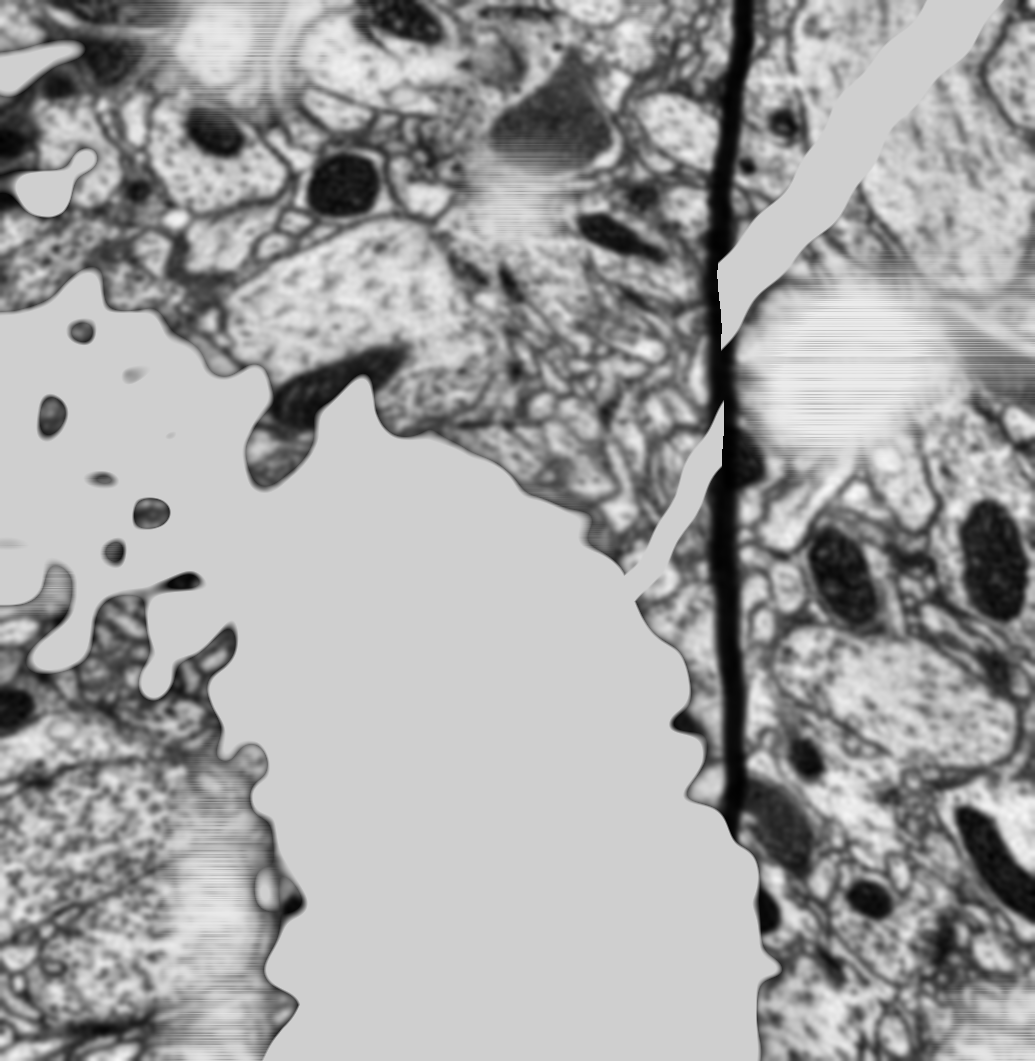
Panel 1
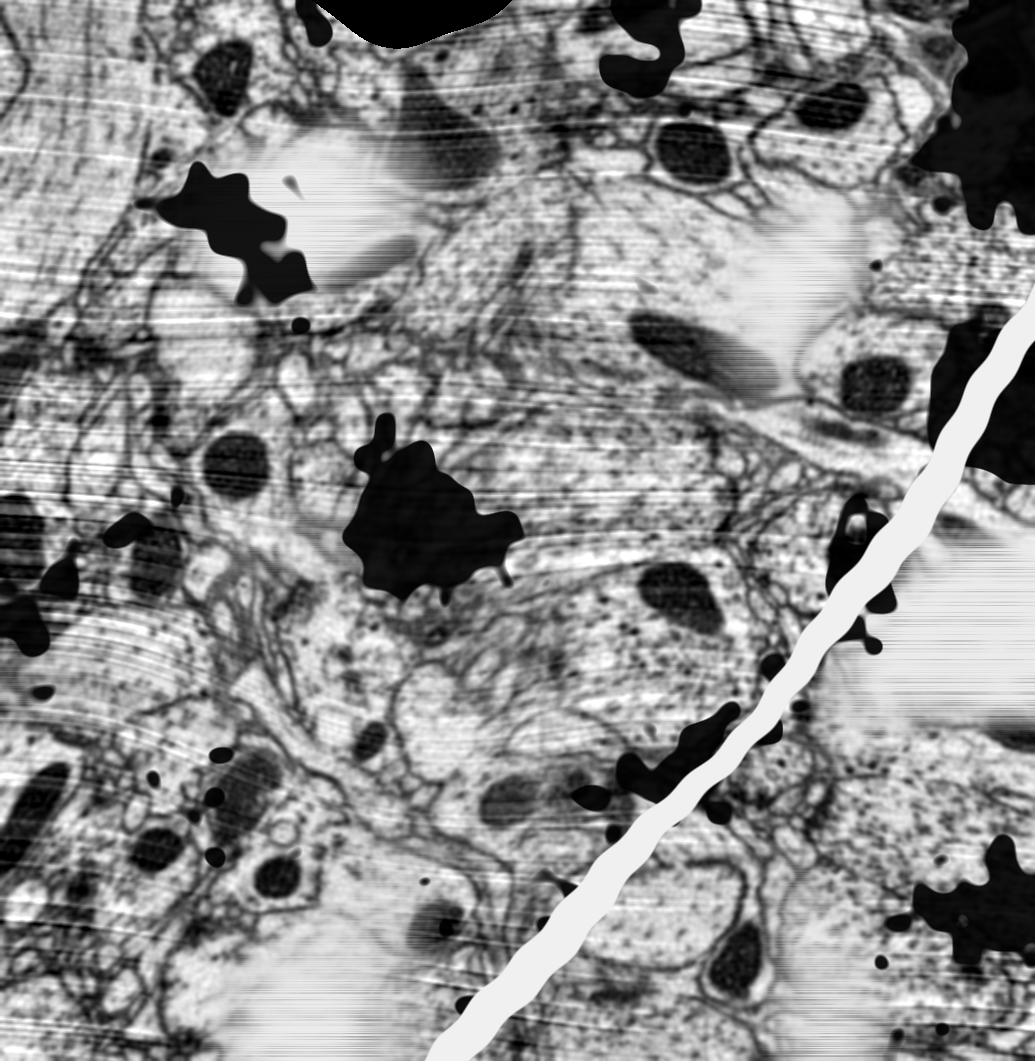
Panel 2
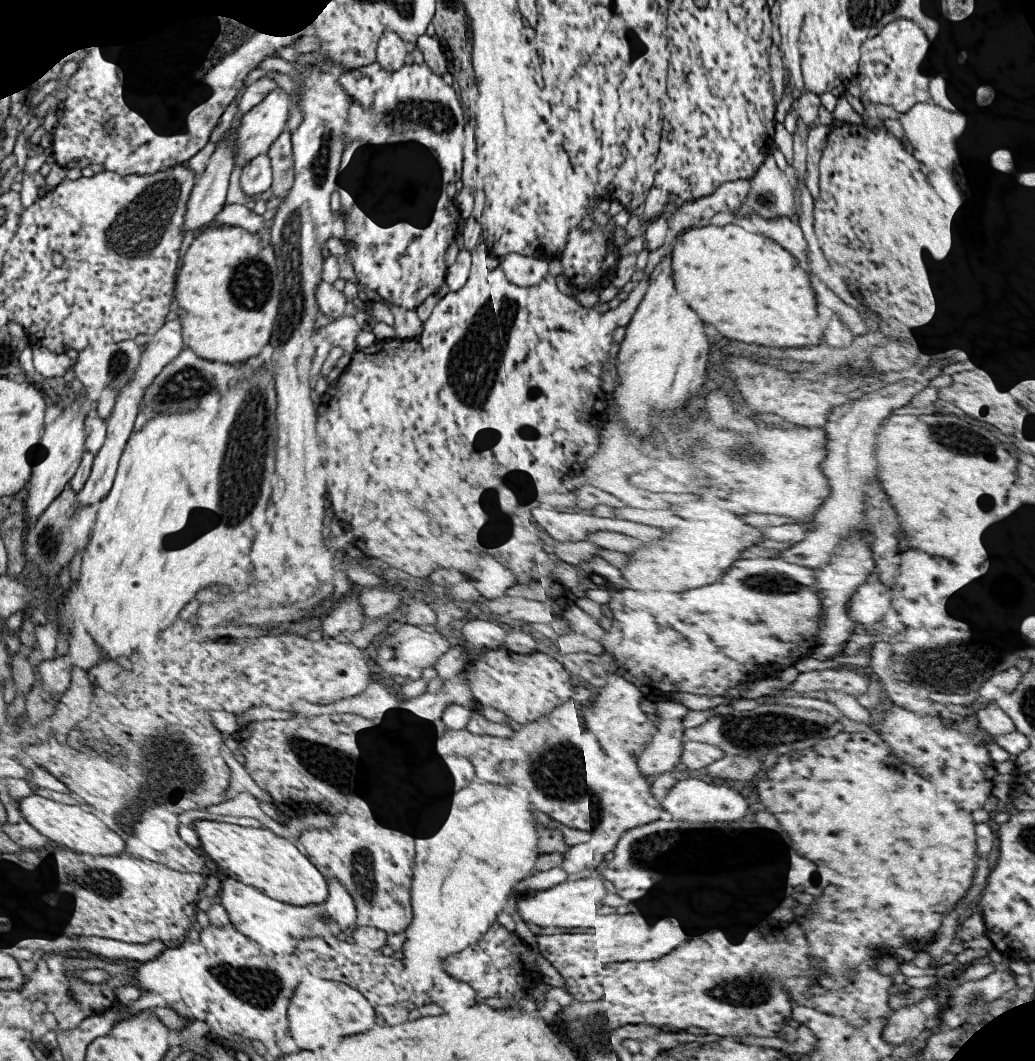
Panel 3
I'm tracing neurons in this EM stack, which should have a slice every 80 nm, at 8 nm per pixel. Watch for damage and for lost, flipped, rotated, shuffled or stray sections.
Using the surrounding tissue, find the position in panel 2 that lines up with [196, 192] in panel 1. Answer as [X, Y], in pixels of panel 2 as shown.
[846, 174]

